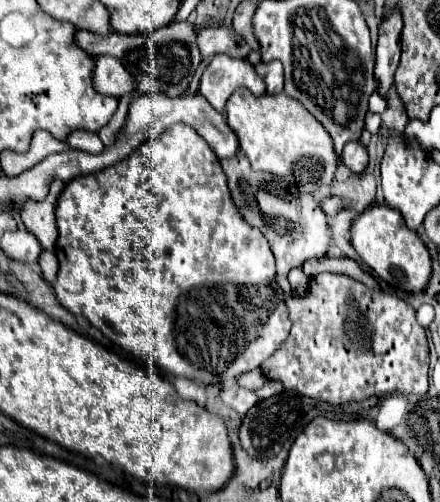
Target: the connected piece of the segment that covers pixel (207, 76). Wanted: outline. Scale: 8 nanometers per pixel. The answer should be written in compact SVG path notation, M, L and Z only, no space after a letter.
M223 53L215 55L201 75L201 95L205 95L217 111L223 111L225 101L237 87L247 87L253 95L265 93L265 81L247 59L235 59Z

